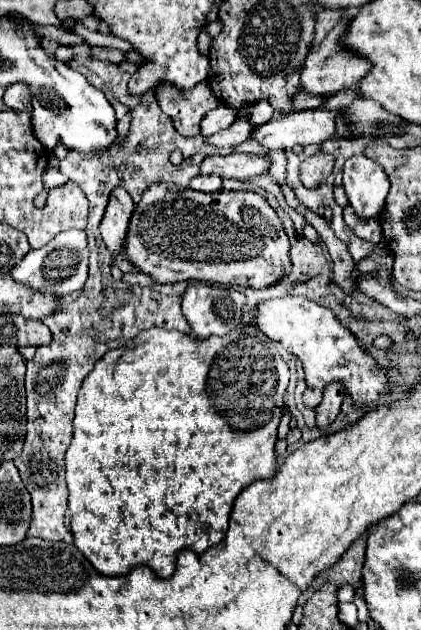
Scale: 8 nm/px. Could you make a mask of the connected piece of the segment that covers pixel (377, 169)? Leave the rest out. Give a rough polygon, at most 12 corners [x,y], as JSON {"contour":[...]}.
{"contour":[[346,159],[348,201],[362,221],[378,217],[390,189],[382,167]]}

